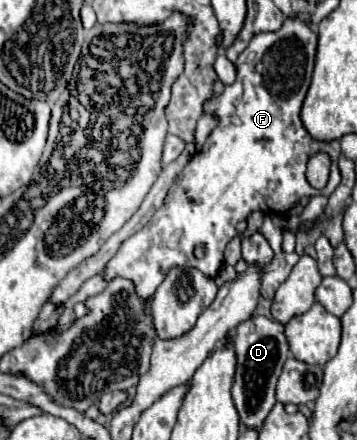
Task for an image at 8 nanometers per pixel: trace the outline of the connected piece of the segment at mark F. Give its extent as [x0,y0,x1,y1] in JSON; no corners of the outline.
[58,18,340,326]

